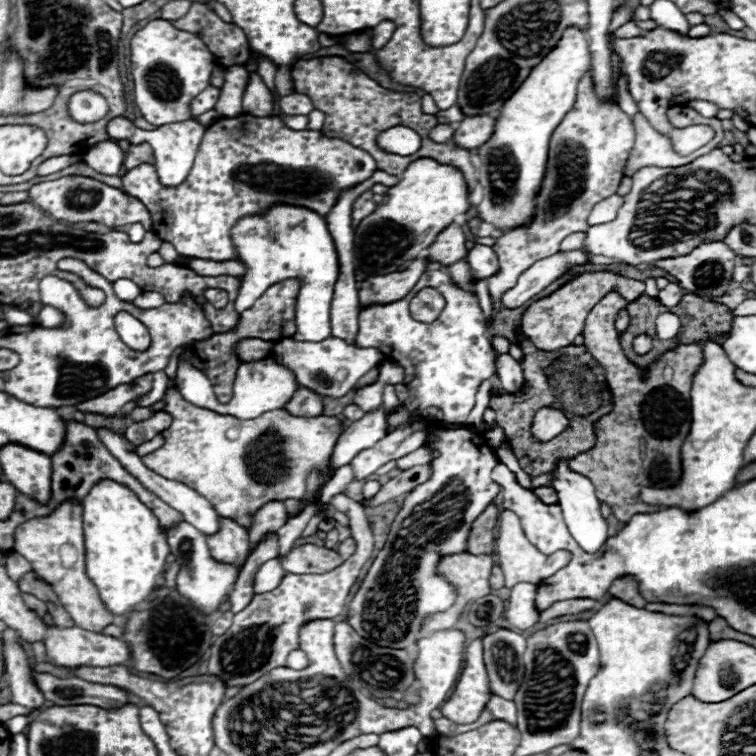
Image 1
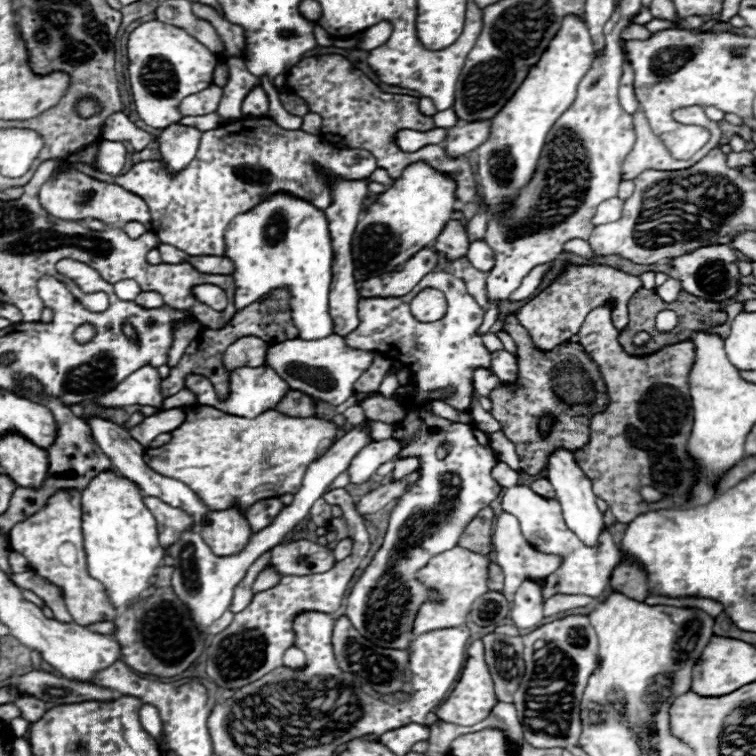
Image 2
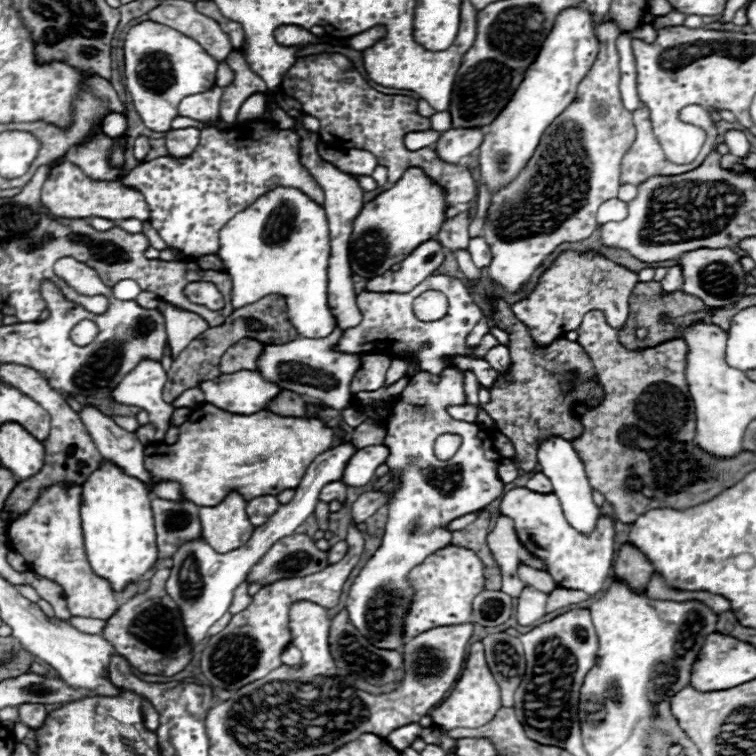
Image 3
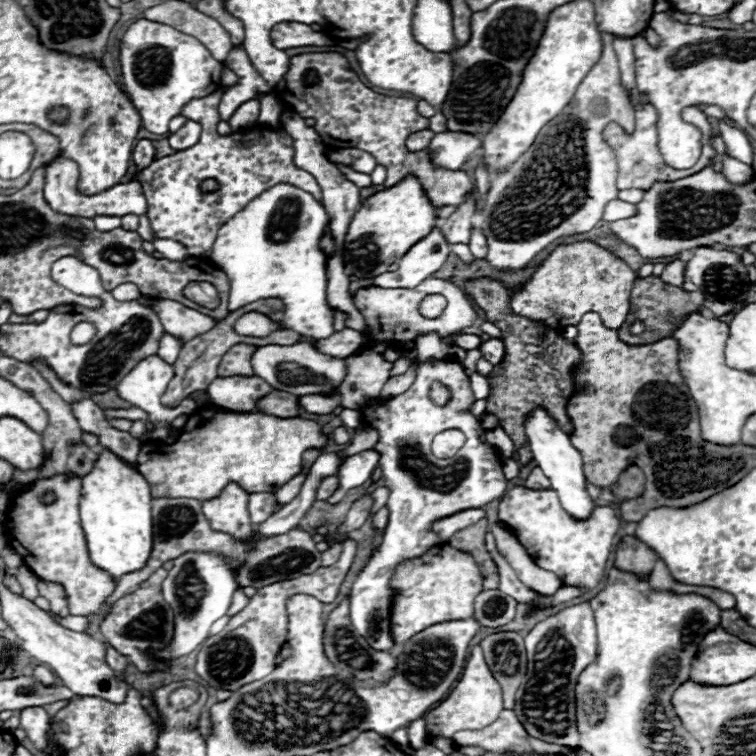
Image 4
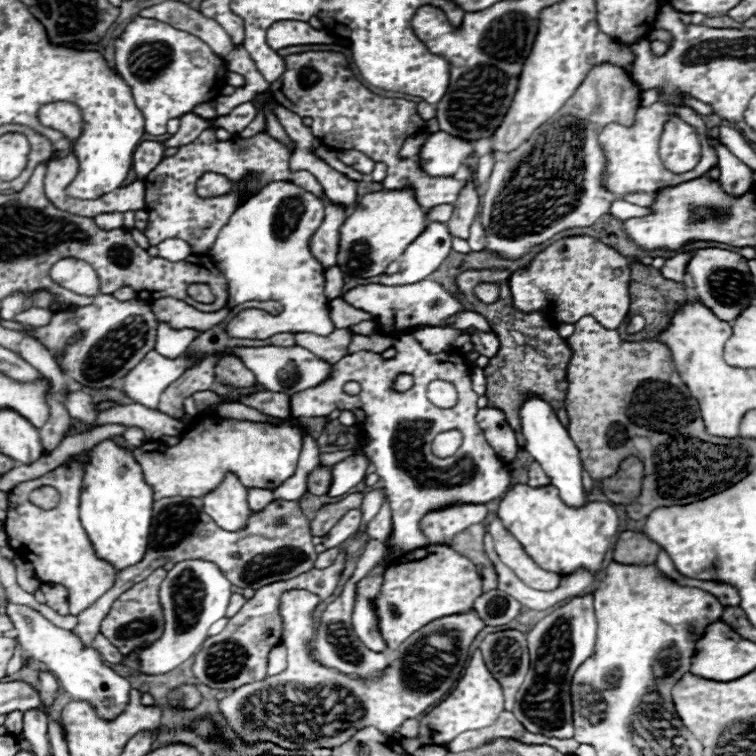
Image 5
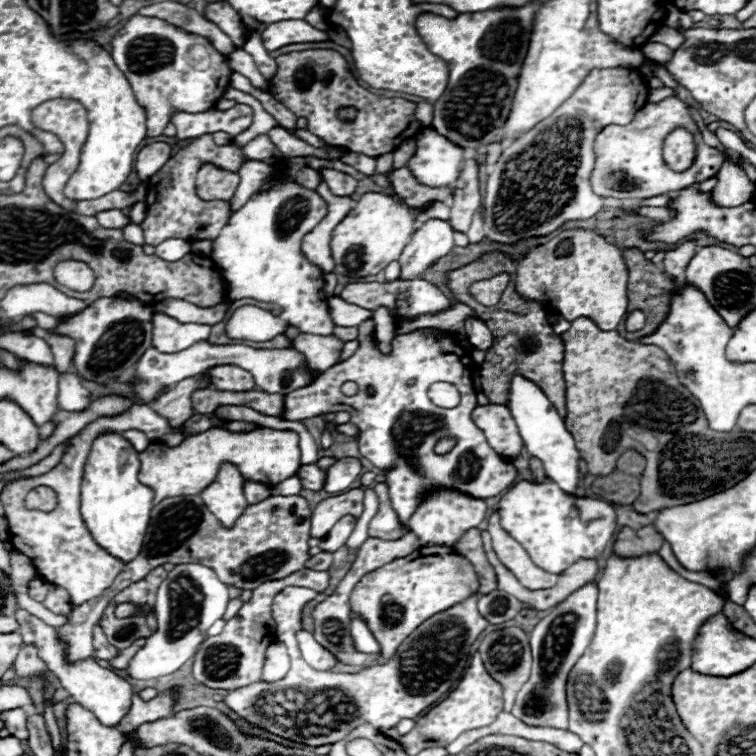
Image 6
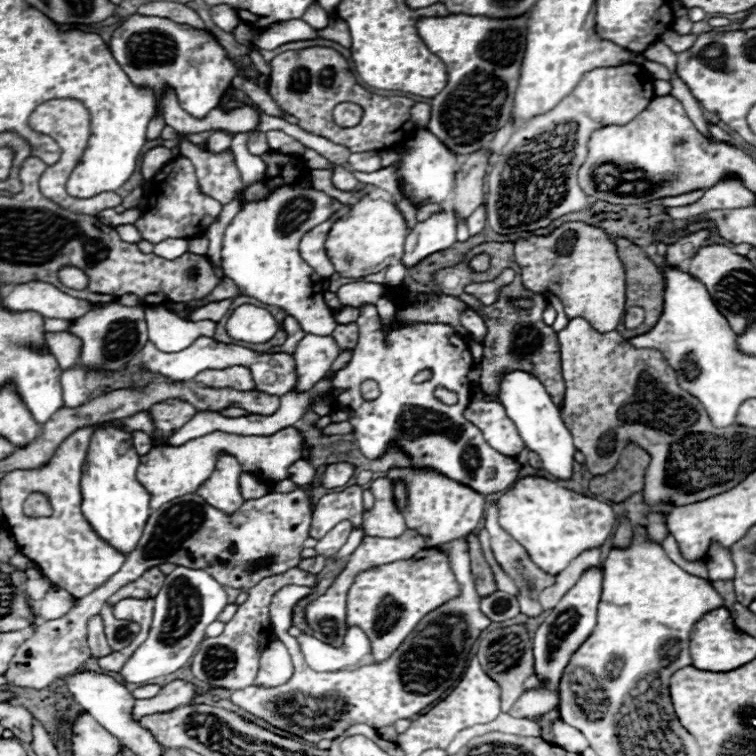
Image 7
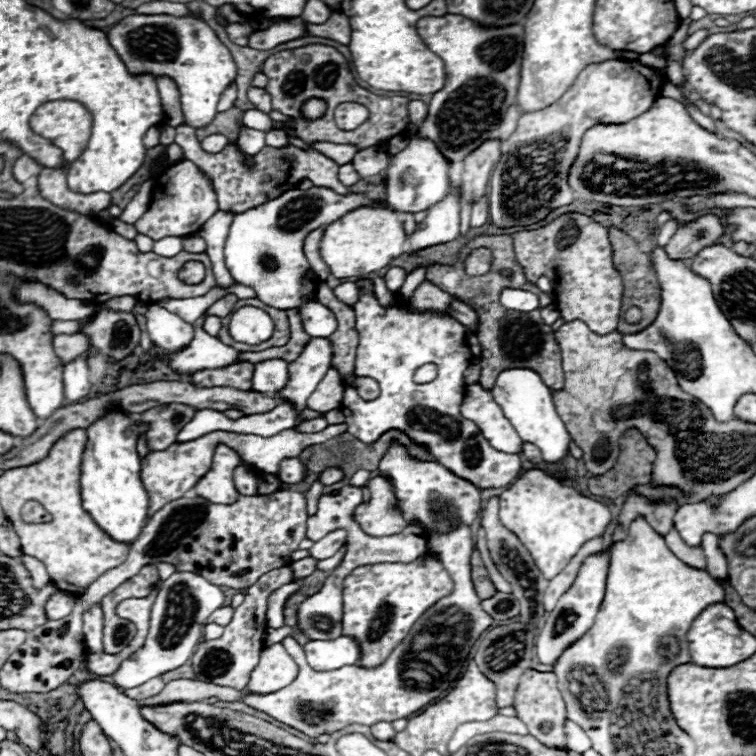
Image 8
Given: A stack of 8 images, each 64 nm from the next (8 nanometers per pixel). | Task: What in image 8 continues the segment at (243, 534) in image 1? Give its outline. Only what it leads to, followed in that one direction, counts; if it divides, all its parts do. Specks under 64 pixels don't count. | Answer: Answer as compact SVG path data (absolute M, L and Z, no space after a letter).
M218 446L212 458L212 470L200 478L200 482L194 486L196 494L202 496L208 502L216 504L232 504L236 498L240 498L236 486L234 486L234 470L240 466L240 456L228 448Z

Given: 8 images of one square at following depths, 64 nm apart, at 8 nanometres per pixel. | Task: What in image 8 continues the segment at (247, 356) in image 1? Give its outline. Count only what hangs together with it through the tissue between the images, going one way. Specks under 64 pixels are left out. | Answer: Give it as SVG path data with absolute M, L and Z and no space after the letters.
M240 362L220 370L200 370L192 376L192 380L196 386L204 386L204 388L230 386L238 390L252 390L252 372L254 368L250 362Z

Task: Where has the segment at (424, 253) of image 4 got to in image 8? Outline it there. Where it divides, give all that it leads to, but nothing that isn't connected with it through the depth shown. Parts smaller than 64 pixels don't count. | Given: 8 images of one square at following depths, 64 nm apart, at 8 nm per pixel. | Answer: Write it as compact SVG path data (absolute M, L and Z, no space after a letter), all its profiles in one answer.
M446 196L444 202L432 206L424 222L420 222L406 240L406 252L414 254L430 246L456 240L460 234L460 198Z

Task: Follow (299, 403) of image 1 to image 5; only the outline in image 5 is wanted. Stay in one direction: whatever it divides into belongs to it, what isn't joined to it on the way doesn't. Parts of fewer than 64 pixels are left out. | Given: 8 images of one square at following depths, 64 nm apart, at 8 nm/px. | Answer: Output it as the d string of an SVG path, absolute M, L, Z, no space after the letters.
M258 392L242 400L246 406L258 410L260 414L274 416L274 418L290 418L290 398L288 394L272 394L272 392Z

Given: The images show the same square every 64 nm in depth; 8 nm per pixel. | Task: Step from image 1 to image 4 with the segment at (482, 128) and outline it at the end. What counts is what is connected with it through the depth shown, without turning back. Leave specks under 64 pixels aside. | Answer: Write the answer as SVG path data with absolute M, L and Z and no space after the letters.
M450 130L440 132L428 144L428 154L436 166L458 170L468 156L480 148L480 136L476 134L452 134Z

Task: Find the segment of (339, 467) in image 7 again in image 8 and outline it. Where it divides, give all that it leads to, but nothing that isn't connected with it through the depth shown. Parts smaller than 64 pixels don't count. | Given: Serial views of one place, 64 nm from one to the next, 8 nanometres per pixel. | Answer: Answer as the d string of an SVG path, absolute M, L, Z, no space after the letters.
M326 468L324 472L320 472L320 482L322 482L324 486L332 486L332 484L344 480L344 478L346 478L346 476L344 476L344 472L342 472L340 468Z

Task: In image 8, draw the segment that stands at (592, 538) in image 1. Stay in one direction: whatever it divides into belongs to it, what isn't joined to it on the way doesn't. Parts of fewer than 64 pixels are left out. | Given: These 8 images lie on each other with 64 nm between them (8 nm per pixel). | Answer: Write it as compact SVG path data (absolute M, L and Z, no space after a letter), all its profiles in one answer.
M528 368L504 370L498 376L498 382L492 390L492 398L500 404L504 416L512 422L518 436L524 442L532 442L536 448L540 448L544 462L550 462L554 466L562 464L562 460L568 454L568 446L572 438L556 412L556 406L552 402L552 390L540 380L540 376L534 370Z

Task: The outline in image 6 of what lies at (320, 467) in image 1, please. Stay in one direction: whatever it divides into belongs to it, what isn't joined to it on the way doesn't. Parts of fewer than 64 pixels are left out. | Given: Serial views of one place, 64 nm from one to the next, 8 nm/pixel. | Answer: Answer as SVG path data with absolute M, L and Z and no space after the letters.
M216 428L206 430L204 434L194 434L192 438L184 438L184 442L176 448L152 442L144 452L138 454L138 460L138 478L142 484L154 490L154 504L158 504L164 498L200 494L204 488L208 488L208 482L216 480L218 470L224 462L238 466L244 480L276 486L278 482L296 474L296 468L300 466L300 448L298 434L292 430L260 428L252 430L252 434L232 434L230 430Z

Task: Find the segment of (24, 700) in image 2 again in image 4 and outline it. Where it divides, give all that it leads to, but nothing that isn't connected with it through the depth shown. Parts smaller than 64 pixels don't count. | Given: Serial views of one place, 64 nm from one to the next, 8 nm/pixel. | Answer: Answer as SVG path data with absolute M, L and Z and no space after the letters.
M32 706L20 710L20 726L26 730L30 742L38 748L46 748L46 732L50 726L50 718L42 706Z

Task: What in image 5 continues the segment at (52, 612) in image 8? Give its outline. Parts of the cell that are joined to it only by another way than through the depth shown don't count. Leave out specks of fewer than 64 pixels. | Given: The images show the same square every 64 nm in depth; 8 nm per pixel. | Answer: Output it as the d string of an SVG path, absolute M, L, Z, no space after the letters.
M42 584L40 590L42 590L42 594L46 596L46 604L48 604L54 612L58 612L58 614L62 614L62 616L70 614L70 612L68 612L68 592L64 590L64 586Z

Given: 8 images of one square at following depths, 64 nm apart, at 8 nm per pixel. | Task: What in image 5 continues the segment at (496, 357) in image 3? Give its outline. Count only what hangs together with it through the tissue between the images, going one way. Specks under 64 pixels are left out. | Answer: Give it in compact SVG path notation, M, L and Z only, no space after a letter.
M474 330L470 332L472 336L472 344L474 344L474 350L486 358L494 358L498 354L498 348L500 348L500 340L490 332L480 332L480 330Z

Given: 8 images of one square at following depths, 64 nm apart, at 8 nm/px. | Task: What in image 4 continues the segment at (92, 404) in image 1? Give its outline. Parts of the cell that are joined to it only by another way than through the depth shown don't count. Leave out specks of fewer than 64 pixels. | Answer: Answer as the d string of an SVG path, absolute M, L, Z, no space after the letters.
M150 356L150 358L144 358L138 366L134 366L134 370L130 374L126 374L126 378L118 384L116 392L122 400L126 400L128 404L136 406L136 408L142 408L144 412L148 412L152 424L154 424L154 438L156 440L164 440L168 438L168 424L178 418L181 414L191 414L197 408L197 404L190 397L185 398L178 408L166 408L162 406L162 394L168 386L168 382L172 380L174 376L174 370L170 364L166 364L160 356Z

